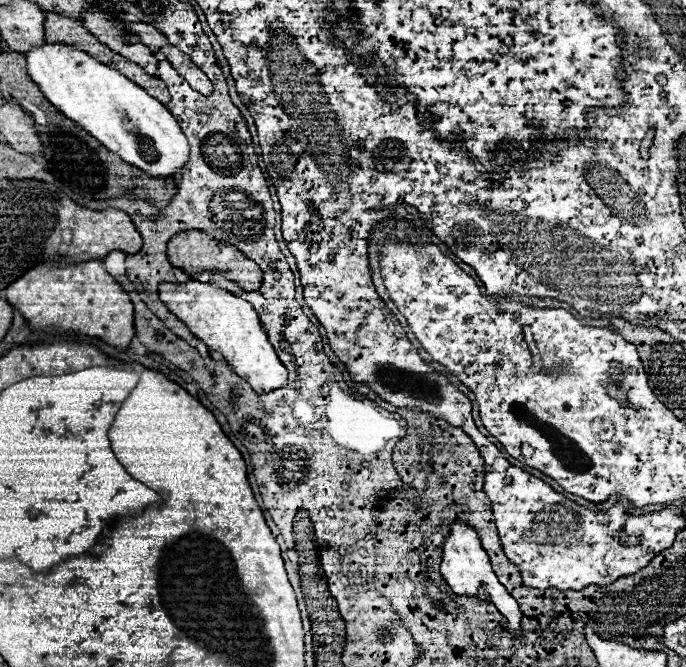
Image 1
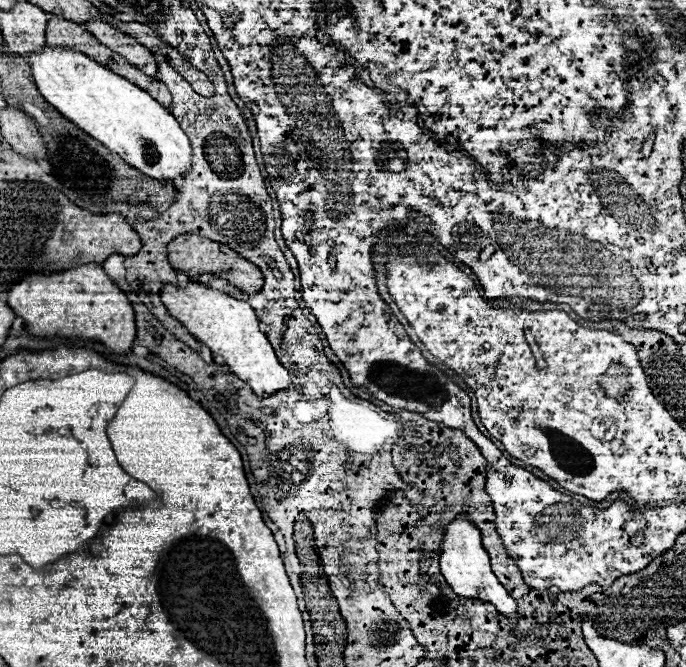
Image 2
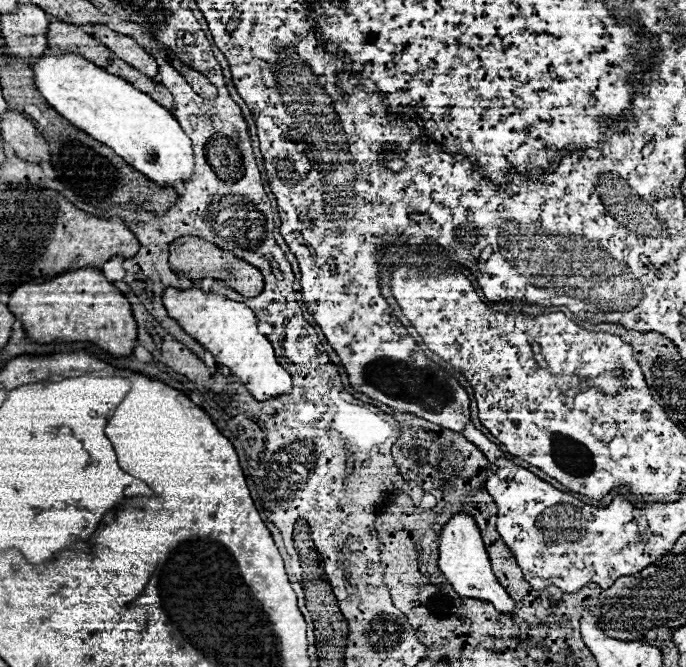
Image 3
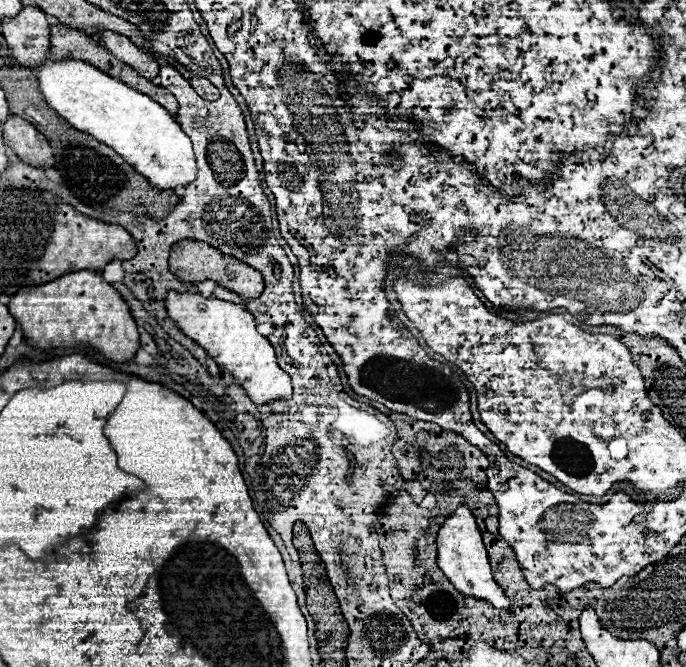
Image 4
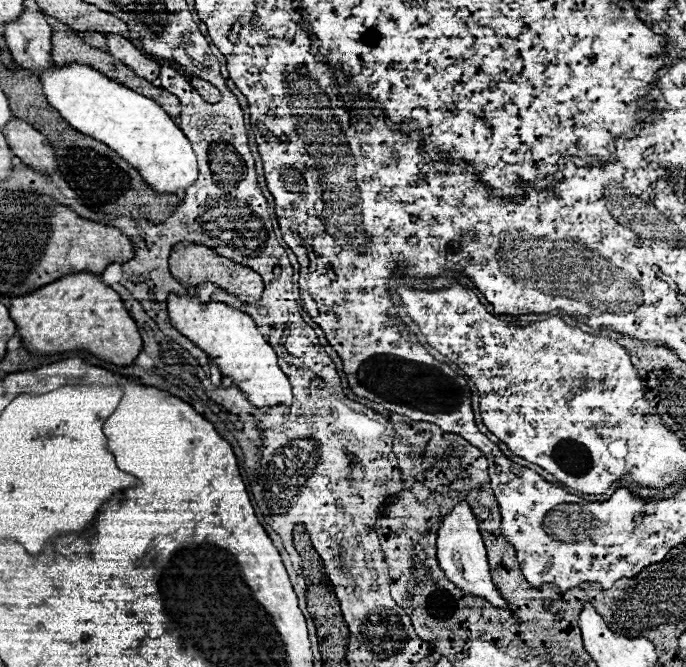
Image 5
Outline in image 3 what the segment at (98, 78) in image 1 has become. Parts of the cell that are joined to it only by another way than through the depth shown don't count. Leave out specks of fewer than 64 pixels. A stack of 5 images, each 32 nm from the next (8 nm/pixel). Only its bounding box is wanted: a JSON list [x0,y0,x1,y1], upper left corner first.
[32,50,194,186]

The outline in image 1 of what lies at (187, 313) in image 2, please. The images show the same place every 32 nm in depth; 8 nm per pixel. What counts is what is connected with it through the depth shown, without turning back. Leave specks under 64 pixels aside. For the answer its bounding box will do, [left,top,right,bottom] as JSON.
[158,276,288,394]

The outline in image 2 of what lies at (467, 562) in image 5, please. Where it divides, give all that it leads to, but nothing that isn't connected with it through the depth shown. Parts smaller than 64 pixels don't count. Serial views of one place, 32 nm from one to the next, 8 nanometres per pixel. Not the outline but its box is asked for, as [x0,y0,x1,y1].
[440,516,518,626]

